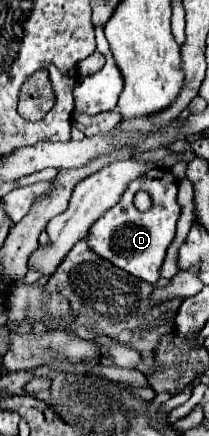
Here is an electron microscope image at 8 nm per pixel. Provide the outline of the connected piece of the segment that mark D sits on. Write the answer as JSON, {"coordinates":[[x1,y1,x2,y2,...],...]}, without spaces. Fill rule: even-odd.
{"coordinates":[[157,169,157,175,143,175,127,187,125,195,121,201,111,207,101,219,97,219,87,235,87,245,93,253,99,257,111,261,119,269,147,281,147,283,157,283,159,281,159,271,167,253,169,243,175,237,175,225,179,219,179,205,177,205,177,179,169,169],[143,189,151,193,153,197,153,209,141,213,133,207,133,195]]}

